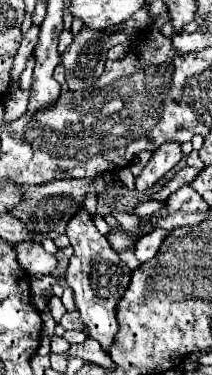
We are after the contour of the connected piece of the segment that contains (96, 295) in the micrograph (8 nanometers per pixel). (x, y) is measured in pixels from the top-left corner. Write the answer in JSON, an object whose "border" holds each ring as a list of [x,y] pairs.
{"border":[[[85,206],[67,224],[67,236],[75,252],[69,258],[65,280],[73,288],[75,304],[85,328],[89,330],[89,336],[95,338],[101,344],[101,348],[107,352],[111,350],[111,342],[119,330],[117,306],[119,306],[119,300],[123,298],[123,292],[127,290],[127,284],[131,282],[131,268],[123,260],[119,260],[119,256],[113,252],[105,236],[99,234]]]}

